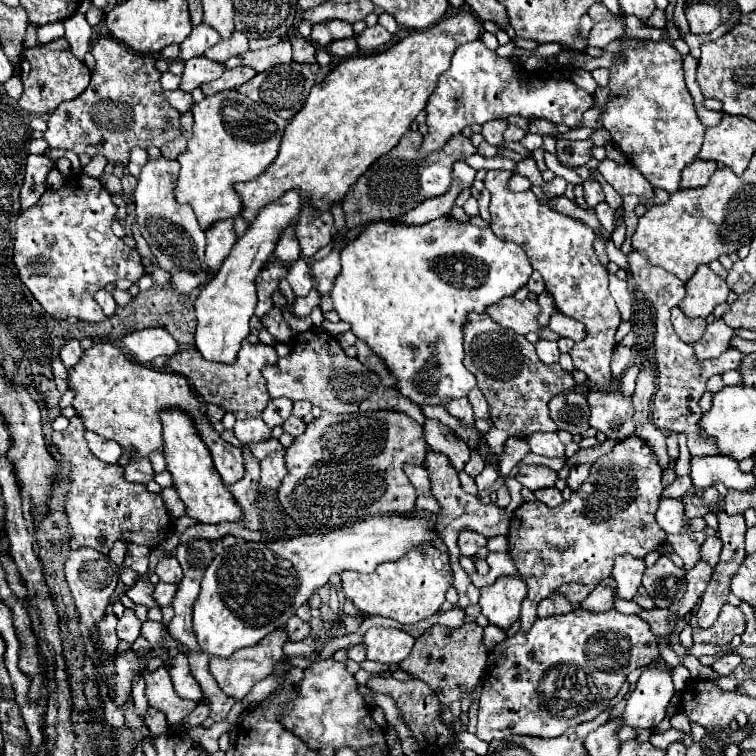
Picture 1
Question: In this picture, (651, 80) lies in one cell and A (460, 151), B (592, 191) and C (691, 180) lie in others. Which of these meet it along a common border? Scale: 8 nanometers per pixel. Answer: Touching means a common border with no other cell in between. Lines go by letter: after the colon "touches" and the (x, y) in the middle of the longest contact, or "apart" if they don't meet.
A: apart
B: apart
C: touches (682, 171)

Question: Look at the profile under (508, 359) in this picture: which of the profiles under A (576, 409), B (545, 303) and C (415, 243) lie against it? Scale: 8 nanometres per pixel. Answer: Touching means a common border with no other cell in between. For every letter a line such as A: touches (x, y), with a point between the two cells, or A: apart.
A: touches (549, 406)
B: apart
C: touches (463, 346)

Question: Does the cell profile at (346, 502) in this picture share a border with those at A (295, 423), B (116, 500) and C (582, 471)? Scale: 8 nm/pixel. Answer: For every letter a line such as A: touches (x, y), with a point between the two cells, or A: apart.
A: touches (301, 433)
B: apart
C: apart

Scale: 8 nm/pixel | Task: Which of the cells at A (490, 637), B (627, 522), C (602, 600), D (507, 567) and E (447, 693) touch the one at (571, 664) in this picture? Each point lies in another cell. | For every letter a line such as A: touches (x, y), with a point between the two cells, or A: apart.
A: touches (497, 644)
B: touches (529, 628)
C: touches (593, 611)
D: apart
E: touches (483, 668)

